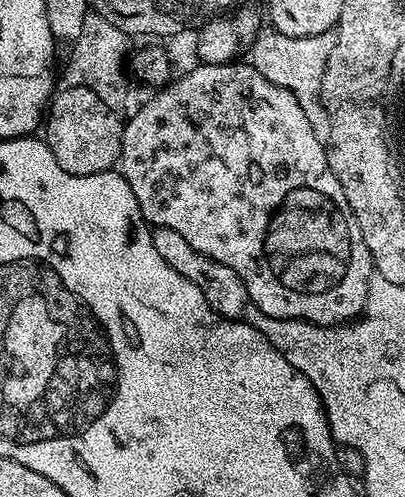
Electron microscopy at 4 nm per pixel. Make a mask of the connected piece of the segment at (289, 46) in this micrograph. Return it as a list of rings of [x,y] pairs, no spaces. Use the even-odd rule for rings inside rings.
[[[272,27],[262,28],[249,48],[249,61],[266,80],[287,88],[297,97],[298,103],[307,111],[327,111],[320,97],[325,65],[333,53],[336,35],[330,30],[309,37],[286,37]]]

